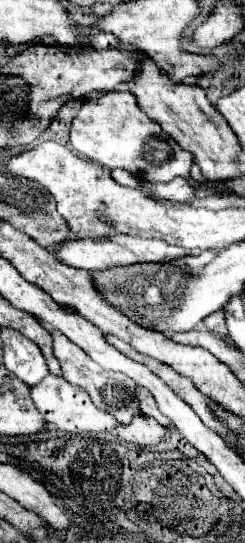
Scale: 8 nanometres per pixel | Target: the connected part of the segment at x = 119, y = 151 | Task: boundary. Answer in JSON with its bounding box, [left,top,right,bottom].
[71,91,199,185]

